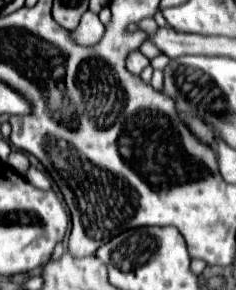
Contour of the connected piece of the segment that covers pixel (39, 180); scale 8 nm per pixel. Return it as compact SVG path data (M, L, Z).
M31 166L31 168L27 170L25 178L27 178L35 188L41 188L41 190L49 190L49 188L51 188L49 178L47 178L43 172L39 172L35 166Z

